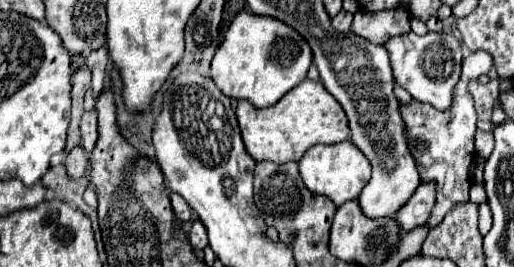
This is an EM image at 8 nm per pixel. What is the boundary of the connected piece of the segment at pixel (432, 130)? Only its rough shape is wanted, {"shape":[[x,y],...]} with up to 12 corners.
{"shape":[[462,62],[452,110],[402,106],[422,180],[438,182],[434,228],[468,200],[476,112],[466,84],[494,66]]}

